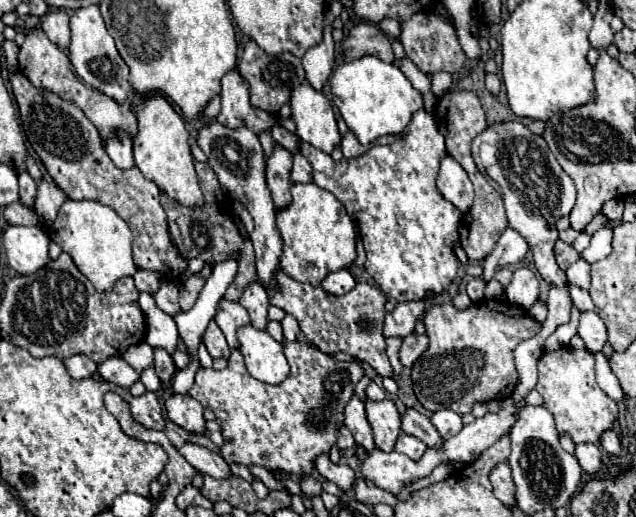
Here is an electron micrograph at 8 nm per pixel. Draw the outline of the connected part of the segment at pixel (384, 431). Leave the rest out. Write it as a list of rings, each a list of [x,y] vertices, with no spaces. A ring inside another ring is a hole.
[[[390,399],[366,401],[366,417],[374,431],[376,447],[382,451],[392,451],[400,435],[400,413]]]

